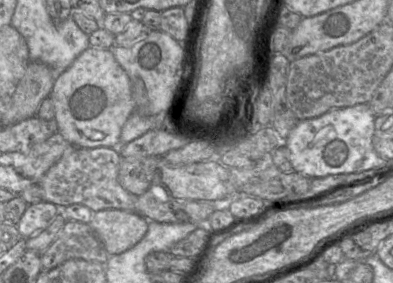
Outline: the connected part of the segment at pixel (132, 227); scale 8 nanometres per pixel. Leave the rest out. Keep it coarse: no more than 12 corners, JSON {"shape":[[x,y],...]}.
{"shape":[[105,209],[92,227],[109,255],[121,254],[147,233],[135,211]]}

